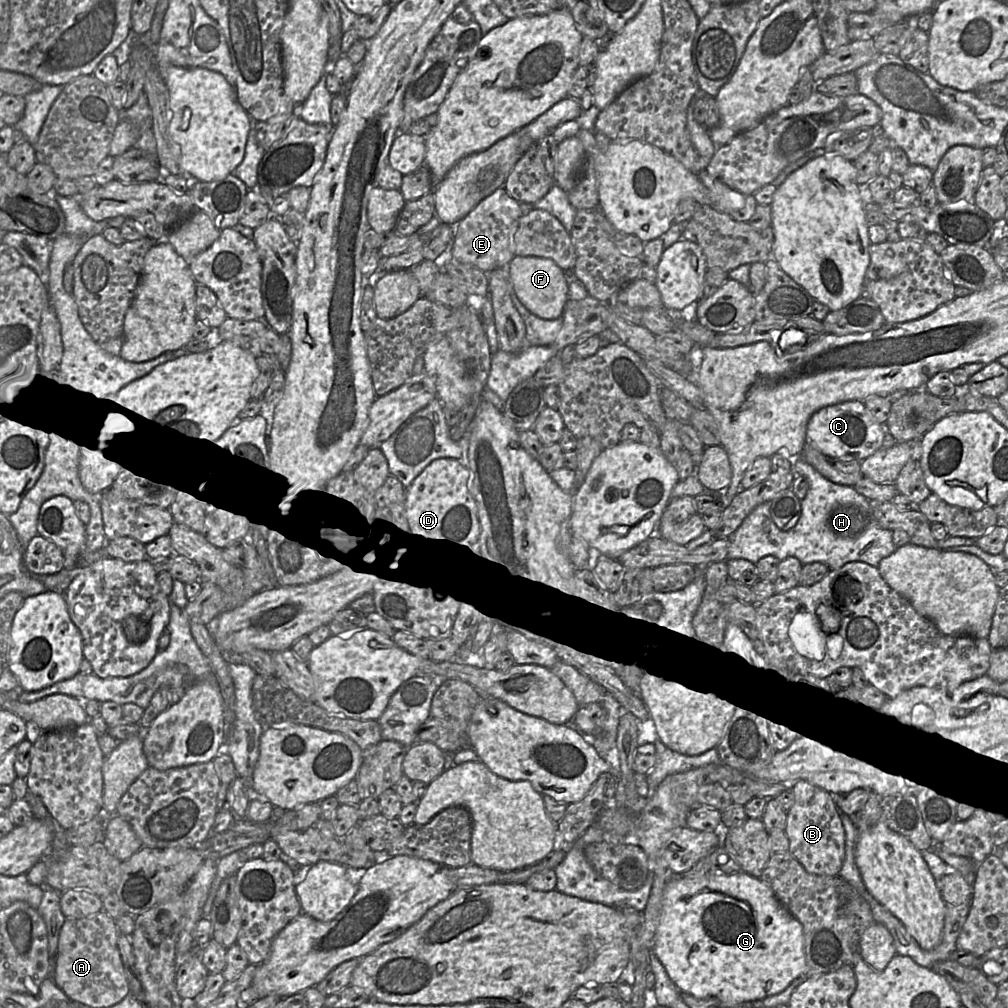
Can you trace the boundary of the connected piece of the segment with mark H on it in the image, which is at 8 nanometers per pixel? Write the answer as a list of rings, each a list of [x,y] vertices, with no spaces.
[[[801,457],[794,459],[793,473],[803,476],[809,484],[807,494],[801,500],[801,514],[795,526],[787,531],[777,528],[770,517],[770,502],[762,503],[727,538],[727,559],[746,559],[755,564],[768,555],[779,561],[795,557],[802,564],[821,562],[834,570],[856,561],[877,567],[883,558],[896,550],[892,531],[878,524],[869,499],[856,492],[853,486],[829,481]]]

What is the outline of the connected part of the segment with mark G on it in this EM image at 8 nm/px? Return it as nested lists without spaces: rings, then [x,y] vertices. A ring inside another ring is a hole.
[[[745,872],[707,874],[695,879],[671,877],[662,896],[653,953],[680,992],[698,999],[717,998],[728,1005],[778,994],[806,970],[801,923],[780,903],[769,885]]]

